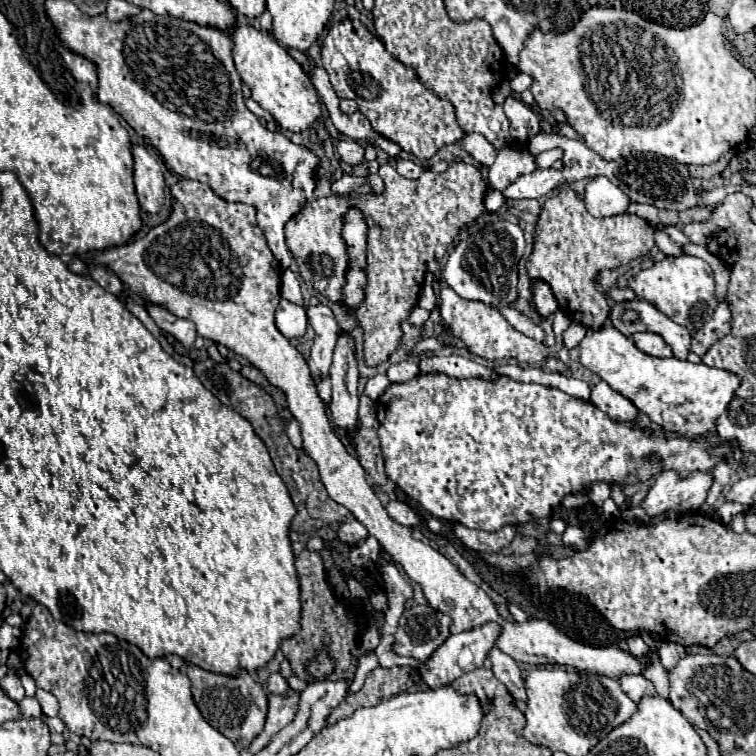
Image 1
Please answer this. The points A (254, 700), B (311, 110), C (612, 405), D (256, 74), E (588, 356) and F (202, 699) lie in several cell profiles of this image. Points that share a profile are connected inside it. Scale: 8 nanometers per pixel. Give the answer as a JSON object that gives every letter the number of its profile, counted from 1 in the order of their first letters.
{"A":1,"B":2,"C":3,"D":2,"E":4,"F":1}

